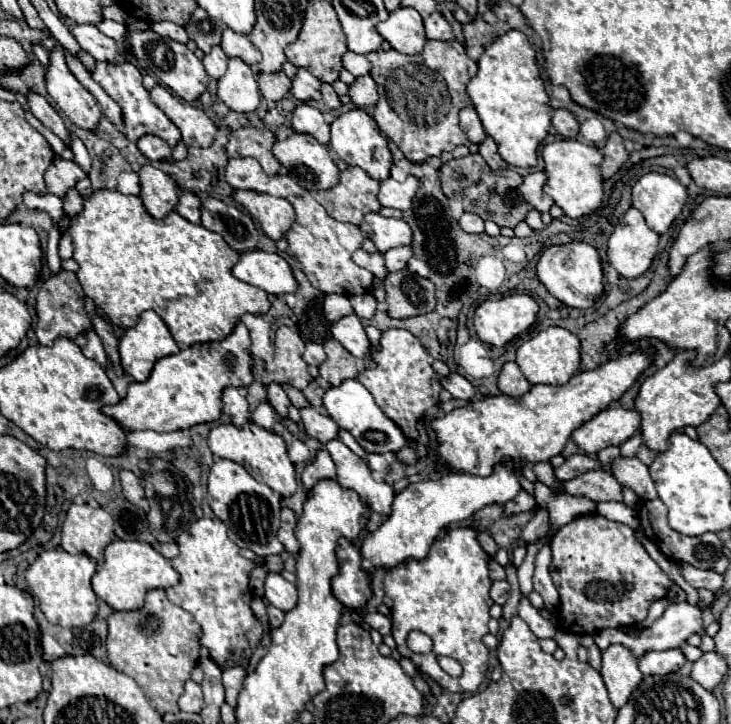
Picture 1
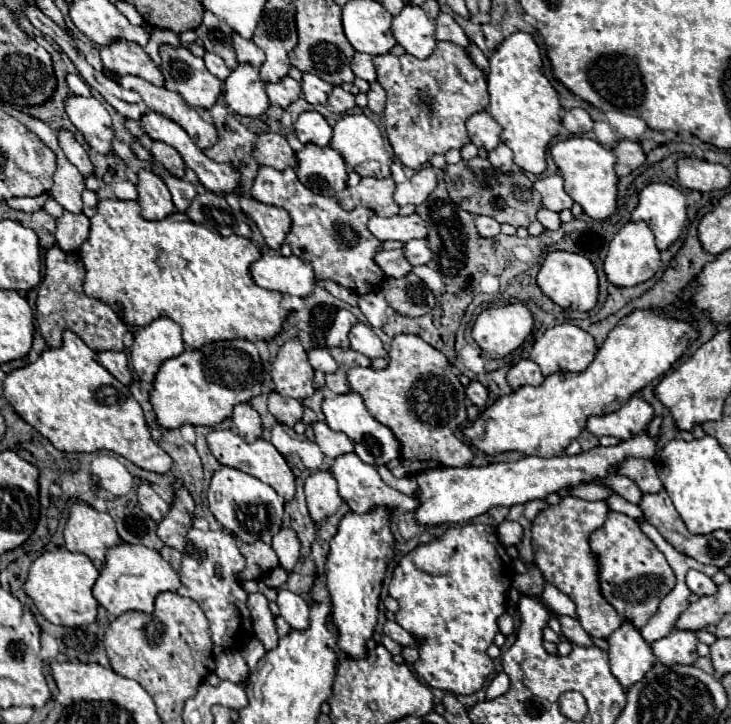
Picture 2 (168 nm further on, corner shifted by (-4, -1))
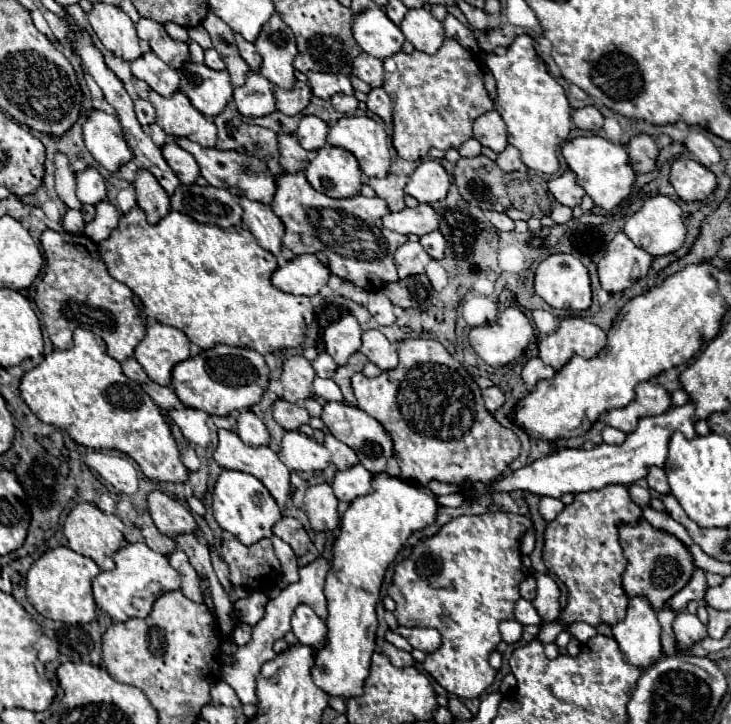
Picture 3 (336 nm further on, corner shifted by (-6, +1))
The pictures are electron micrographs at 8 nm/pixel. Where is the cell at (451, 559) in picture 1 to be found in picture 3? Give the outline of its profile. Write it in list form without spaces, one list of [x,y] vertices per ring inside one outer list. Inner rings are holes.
[[[487,512],[481,516],[459,516],[445,524],[435,536],[423,538],[411,556],[395,566],[387,596],[397,604],[395,618],[401,626],[435,628],[441,634],[441,648],[423,662],[425,670],[451,694],[459,698],[479,698],[493,682],[497,670],[489,664],[489,654],[501,642],[499,622],[513,618],[513,606],[521,598],[519,584],[527,578],[521,560],[521,538],[529,530],[529,518],[511,512]]]

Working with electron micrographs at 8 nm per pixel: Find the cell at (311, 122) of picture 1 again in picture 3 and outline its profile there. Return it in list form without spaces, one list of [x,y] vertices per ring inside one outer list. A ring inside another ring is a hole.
[[[305,116],[299,124],[297,138],[305,150],[319,150],[327,144],[327,124],[317,116]]]

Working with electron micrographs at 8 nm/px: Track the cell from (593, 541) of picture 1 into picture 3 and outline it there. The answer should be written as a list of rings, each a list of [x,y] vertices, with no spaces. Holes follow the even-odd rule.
[[[647,520],[639,522],[639,526],[621,526],[619,540],[629,562],[623,574],[623,588],[627,596],[633,598],[635,594],[643,594],[649,598],[655,610],[661,610],[667,598],[679,592],[695,572],[693,554],[687,550],[687,546],[677,536],[653,528]]]

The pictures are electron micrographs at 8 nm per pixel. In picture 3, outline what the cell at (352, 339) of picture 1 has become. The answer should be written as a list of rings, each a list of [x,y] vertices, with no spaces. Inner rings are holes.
[[[367,330],[363,334],[361,352],[369,358],[369,362],[379,366],[381,370],[397,368],[397,350],[379,330]]]

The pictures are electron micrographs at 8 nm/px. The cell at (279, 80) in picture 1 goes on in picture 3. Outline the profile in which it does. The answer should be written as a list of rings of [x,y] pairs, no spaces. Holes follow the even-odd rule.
[[[297,82],[293,86],[293,90],[275,88],[273,94],[277,100],[277,110],[283,112],[285,116],[295,116],[295,114],[303,112],[311,100],[311,88],[303,82]]]

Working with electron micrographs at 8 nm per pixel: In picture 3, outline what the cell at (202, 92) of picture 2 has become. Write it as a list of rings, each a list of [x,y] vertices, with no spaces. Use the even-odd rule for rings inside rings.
[[[187,62],[181,70],[181,92],[191,100],[191,104],[207,114],[217,116],[223,112],[227,102],[233,98],[233,86],[227,70],[211,70],[205,64]]]

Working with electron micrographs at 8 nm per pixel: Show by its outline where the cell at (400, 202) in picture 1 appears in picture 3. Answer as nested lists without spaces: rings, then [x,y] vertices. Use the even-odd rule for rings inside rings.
[[[423,160],[417,170],[411,174],[409,184],[405,186],[405,194],[417,198],[419,202],[441,202],[447,196],[451,182],[447,170],[439,160]]]

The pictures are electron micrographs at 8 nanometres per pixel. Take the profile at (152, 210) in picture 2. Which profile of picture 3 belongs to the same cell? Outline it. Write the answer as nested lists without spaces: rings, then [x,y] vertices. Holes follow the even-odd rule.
[[[137,170],[135,176],[135,196],[137,206],[145,212],[149,224],[157,224],[169,210],[169,194],[157,182],[157,178],[149,170]]]

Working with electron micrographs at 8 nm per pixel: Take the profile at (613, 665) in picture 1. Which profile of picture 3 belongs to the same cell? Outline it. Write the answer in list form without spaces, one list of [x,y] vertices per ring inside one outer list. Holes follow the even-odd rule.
[[[633,596],[629,600],[625,620],[613,626],[613,638],[619,642],[625,660],[639,668],[647,668],[663,658],[657,610],[645,596]]]

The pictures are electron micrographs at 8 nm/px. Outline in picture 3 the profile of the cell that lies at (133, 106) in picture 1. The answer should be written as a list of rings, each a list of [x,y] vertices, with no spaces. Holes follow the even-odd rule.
[[[177,138],[177,144],[181,148],[185,148],[189,154],[193,154],[193,158],[197,160],[197,164],[201,168],[201,176],[211,186],[223,186],[225,190],[231,190],[231,194],[235,194],[235,196],[245,196],[245,198],[255,200],[255,202],[261,202],[261,204],[271,204],[273,202],[279,174],[273,174],[267,168],[267,162],[265,160],[261,160],[257,156],[249,156],[249,154],[239,154],[235,150],[203,148],[197,142],[191,142],[187,138]]]

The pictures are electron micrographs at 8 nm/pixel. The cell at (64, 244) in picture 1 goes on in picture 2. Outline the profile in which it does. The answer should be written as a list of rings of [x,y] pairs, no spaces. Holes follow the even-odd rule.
[[[63,212],[61,218],[57,218],[57,246],[63,252],[77,252],[79,246],[87,240],[89,236],[89,218],[81,214],[71,214]]]

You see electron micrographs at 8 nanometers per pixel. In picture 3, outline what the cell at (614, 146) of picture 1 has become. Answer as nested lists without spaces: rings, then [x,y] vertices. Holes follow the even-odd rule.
[[[649,134],[633,136],[627,144],[627,152],[629,152],[631,160],[635,162],[637,172],[653,172],[655,170],[659,148],[657,148],[653,136],[649,136]]]

